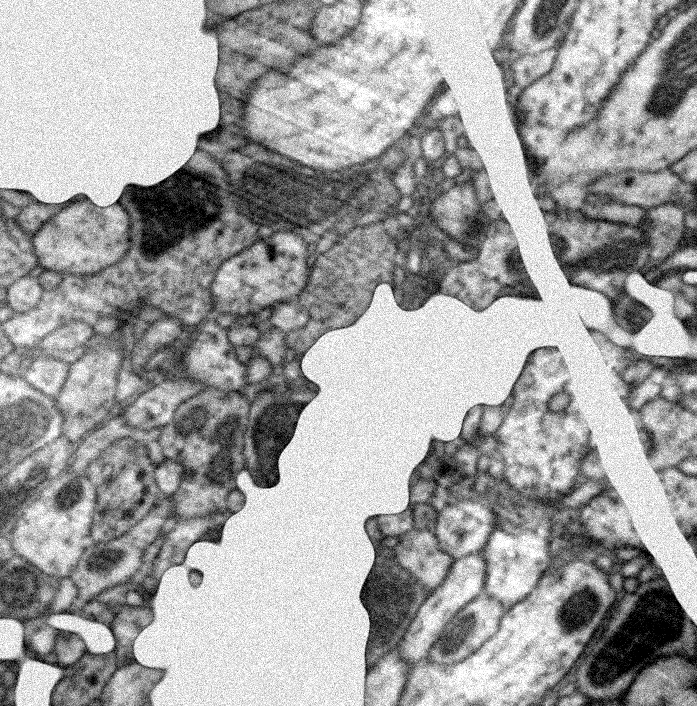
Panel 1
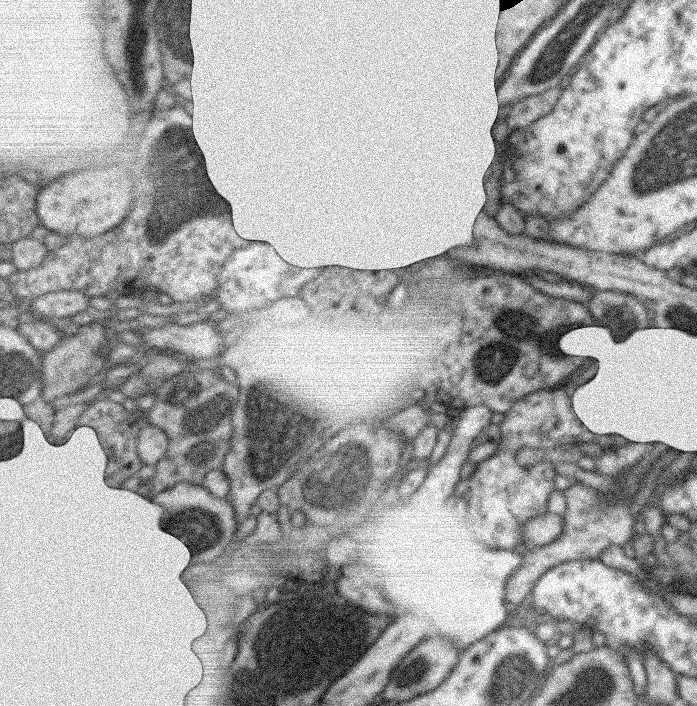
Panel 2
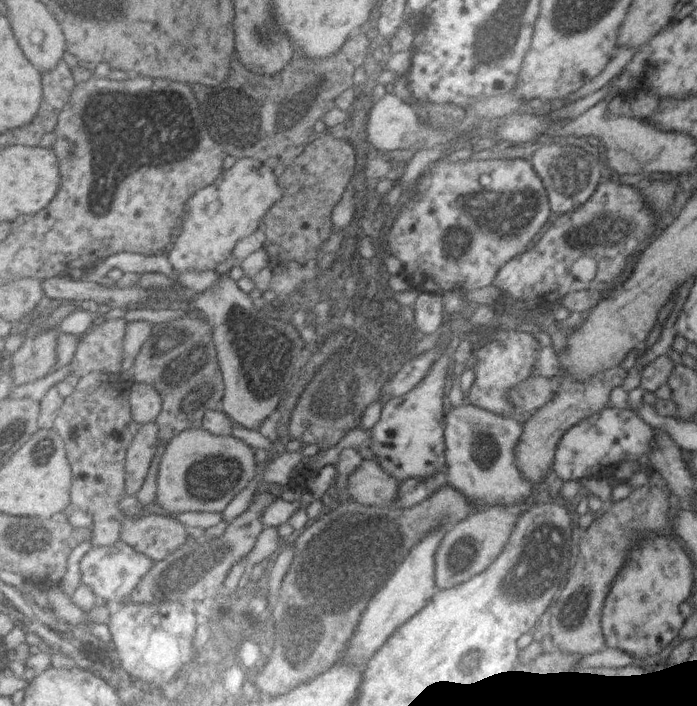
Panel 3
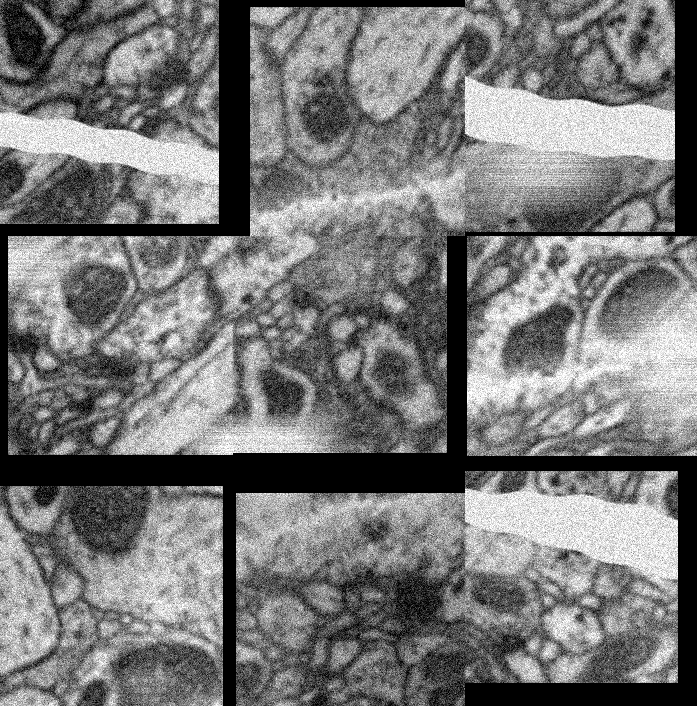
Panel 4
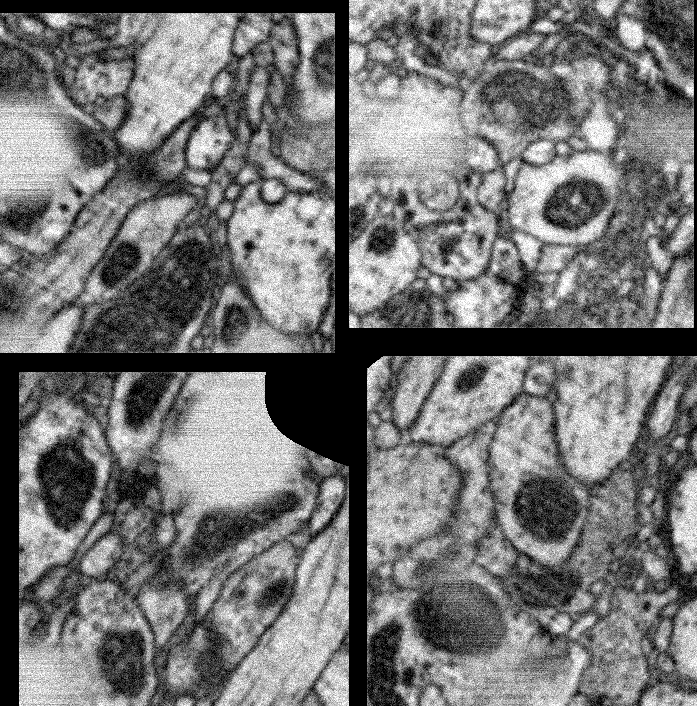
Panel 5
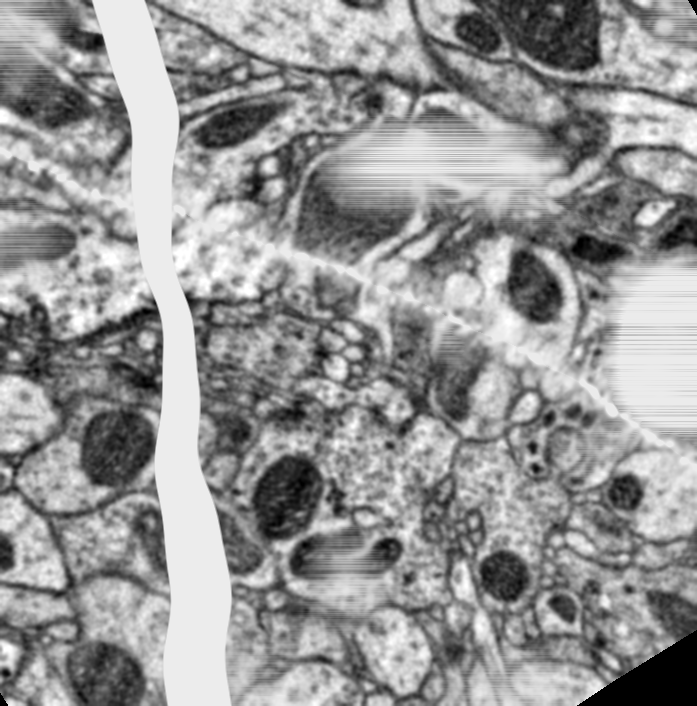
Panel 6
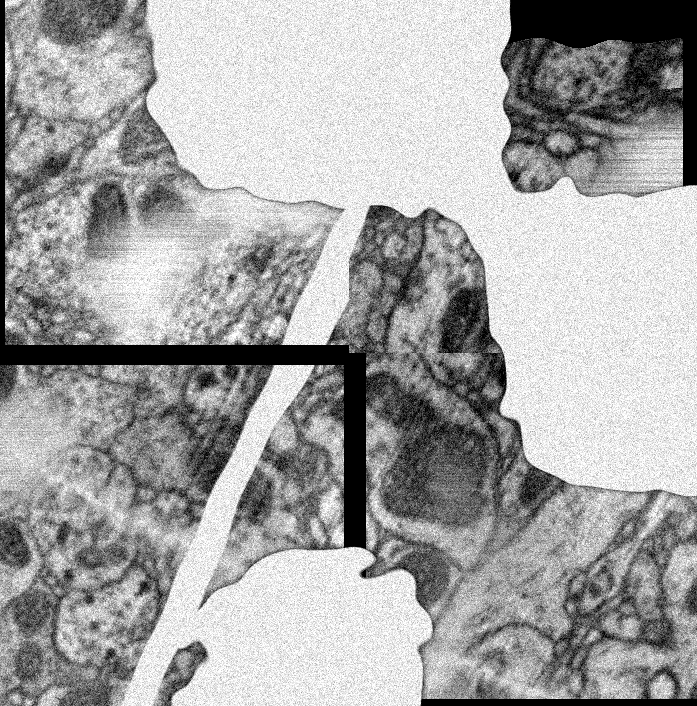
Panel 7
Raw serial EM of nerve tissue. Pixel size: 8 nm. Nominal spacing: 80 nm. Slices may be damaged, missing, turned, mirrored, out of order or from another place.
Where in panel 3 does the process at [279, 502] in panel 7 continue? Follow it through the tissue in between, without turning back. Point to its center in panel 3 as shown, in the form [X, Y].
[178, 360]

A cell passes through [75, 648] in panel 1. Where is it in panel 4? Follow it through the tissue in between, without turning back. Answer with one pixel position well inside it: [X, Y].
[576, 629]

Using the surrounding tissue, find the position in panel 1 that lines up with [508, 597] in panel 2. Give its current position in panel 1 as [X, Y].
[556, 537]

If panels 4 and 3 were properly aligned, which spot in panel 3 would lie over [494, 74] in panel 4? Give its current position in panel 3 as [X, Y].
[257, 494]

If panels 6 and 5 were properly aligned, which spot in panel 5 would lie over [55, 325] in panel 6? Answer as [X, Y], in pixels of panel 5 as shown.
[679, 475]

